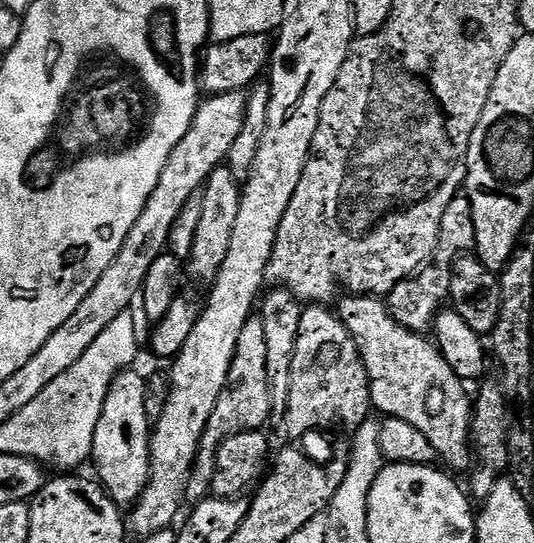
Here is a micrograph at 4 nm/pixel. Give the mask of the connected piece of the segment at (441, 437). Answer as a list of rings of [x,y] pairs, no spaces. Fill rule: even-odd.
[[[345,294],[339,300],[338,314],[352,335],[364,362],[373,408],[381,416],[393,415],[400,423],[414,425],[426,433],[437,456],[452,467],[470,459],[470,420],[474,403],[464,396],[465,384],[446,365],[440,349],[421,332],[406,329],[388,312],[388,304],[375,295]]]

